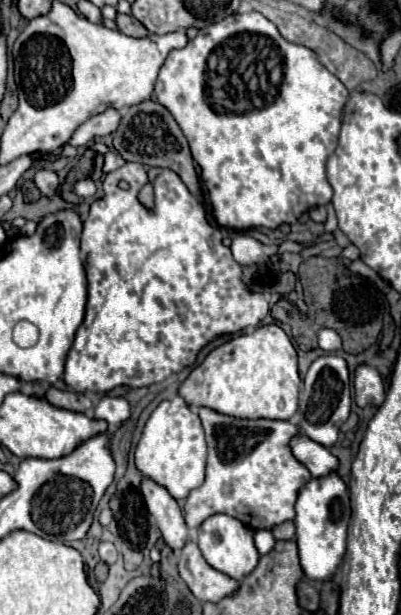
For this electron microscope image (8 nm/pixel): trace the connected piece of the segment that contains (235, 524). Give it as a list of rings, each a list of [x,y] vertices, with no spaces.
[[[213,515],[207,521],[203,521],[203,525],[199,527],[197,545],[199,545],[205,561],[213,569],[229,575],[235,581],[241,581],[243,577],[247,577],[257,567],[259,561],[259,553],[253,545],[253,531],[249,527],[245,527],[239,519],[229,517],[229,515]]]

